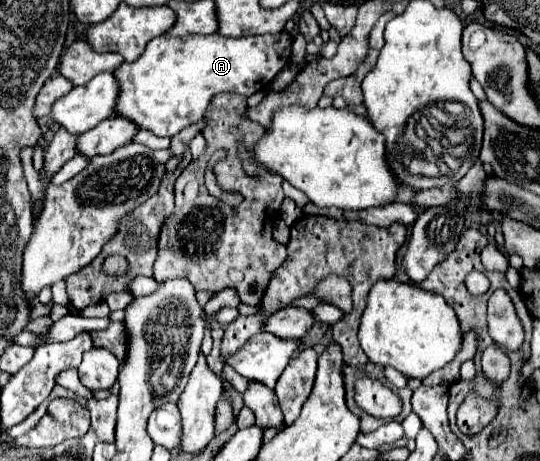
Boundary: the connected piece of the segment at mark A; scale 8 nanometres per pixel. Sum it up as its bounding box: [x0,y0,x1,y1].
[115,31,293,137]

